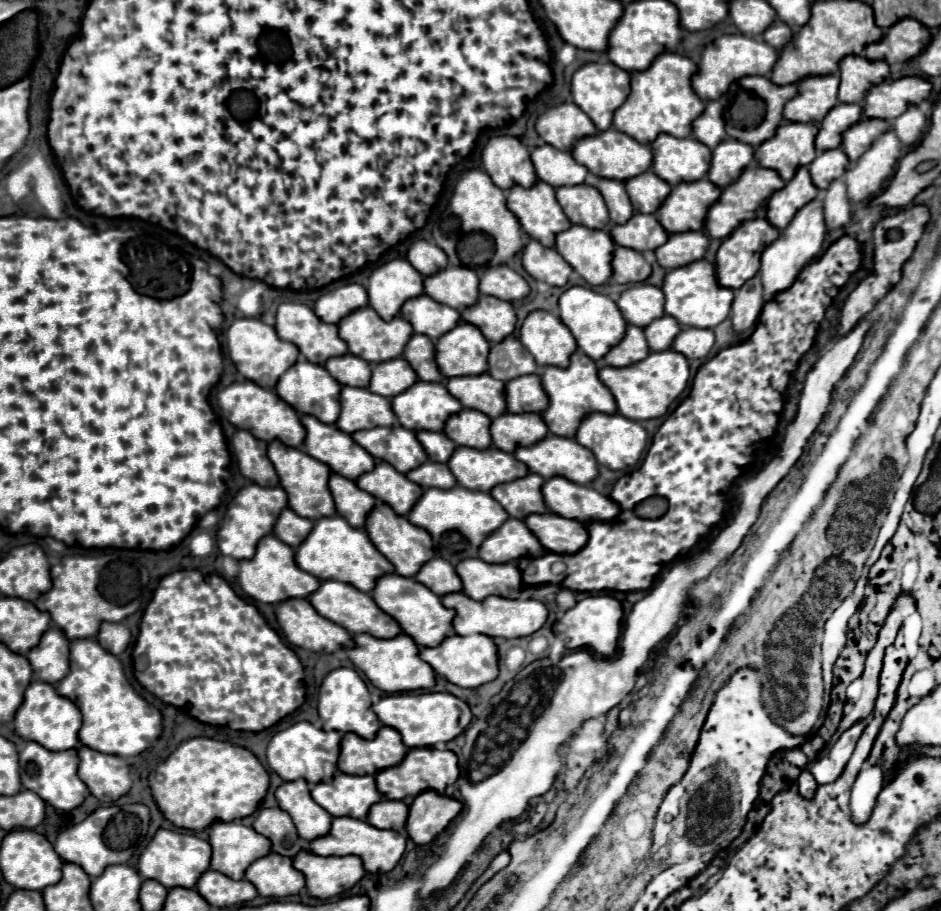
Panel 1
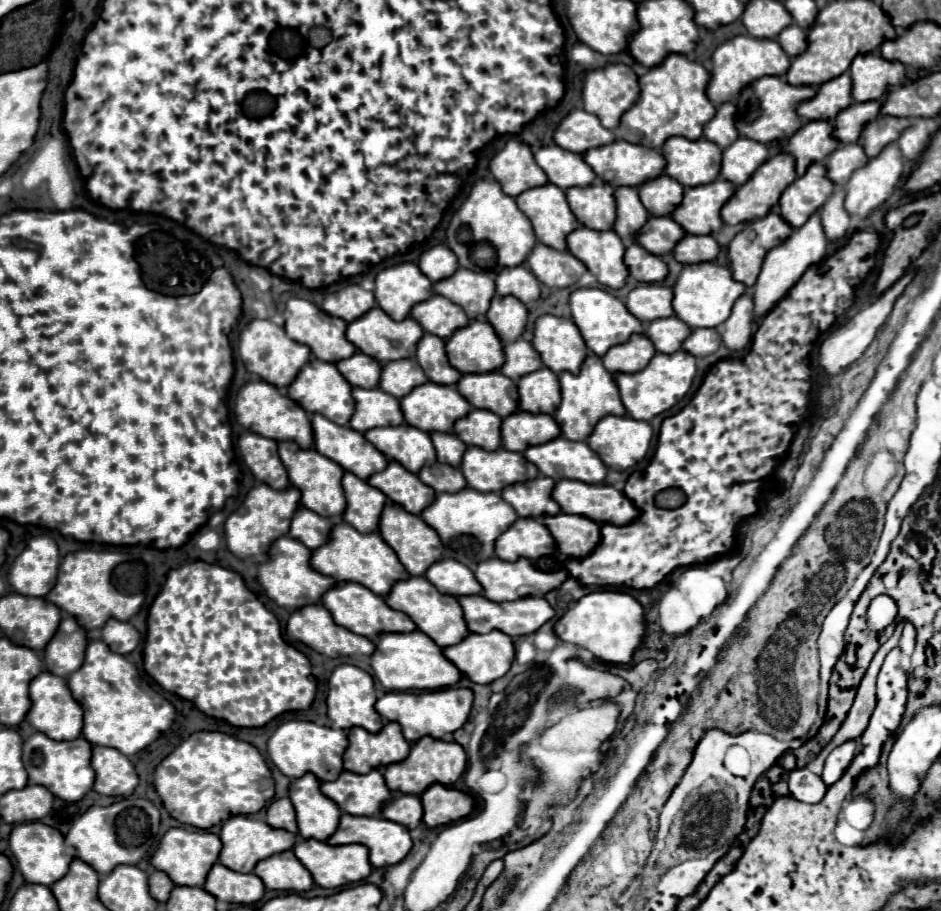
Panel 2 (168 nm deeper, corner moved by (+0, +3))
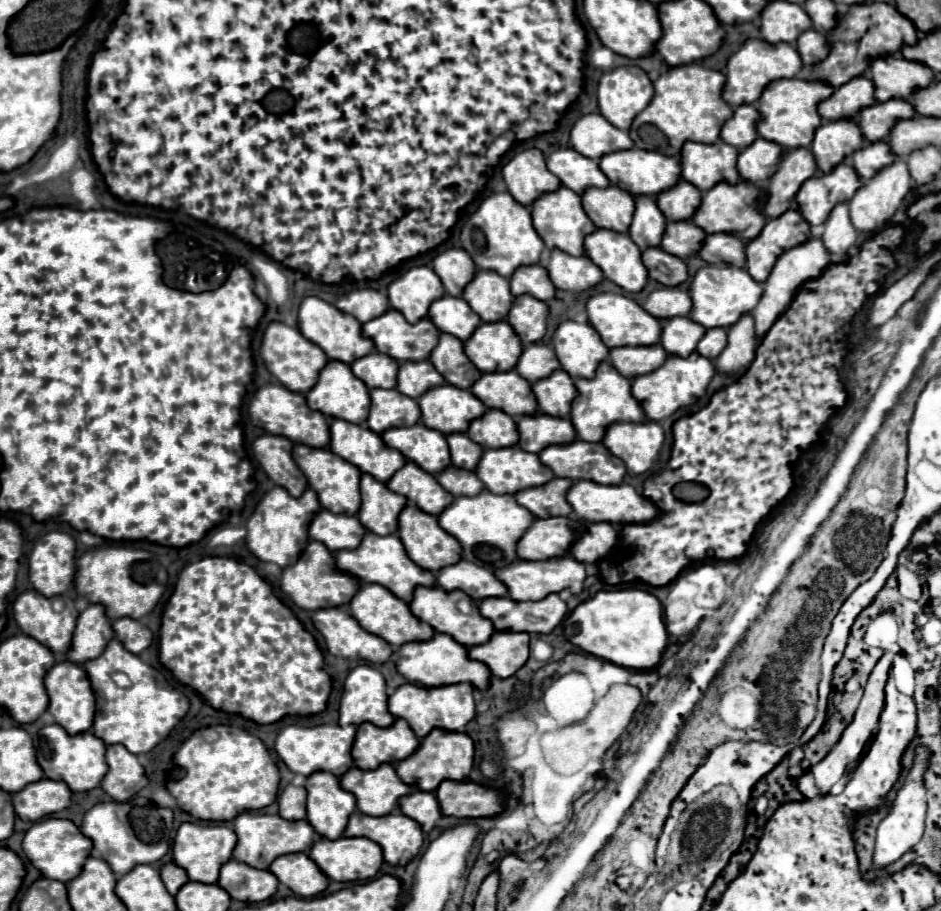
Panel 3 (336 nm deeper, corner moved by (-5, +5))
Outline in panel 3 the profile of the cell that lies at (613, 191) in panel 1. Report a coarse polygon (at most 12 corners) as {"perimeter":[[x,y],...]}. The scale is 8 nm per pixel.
{"perimeter":[[635,197],[629,237],[641,251],[661,245],[667,219],[653,197]]}

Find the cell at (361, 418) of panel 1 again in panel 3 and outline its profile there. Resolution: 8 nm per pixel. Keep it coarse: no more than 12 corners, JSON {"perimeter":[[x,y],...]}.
{"perimeter":[[371,389],[367,427],[411,427],[417,401],[397,389]]}

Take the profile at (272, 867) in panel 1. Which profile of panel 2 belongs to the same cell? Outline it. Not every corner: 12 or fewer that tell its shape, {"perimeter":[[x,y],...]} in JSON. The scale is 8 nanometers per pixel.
{"perimeter":[[292,851],[254,867],[268,889],[302,893],[312,875]]}

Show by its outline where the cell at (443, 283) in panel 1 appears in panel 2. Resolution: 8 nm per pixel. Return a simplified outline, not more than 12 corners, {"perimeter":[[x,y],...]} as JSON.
{"perimeter":[[458,267],[434,293],[484,317],[494,275]]}

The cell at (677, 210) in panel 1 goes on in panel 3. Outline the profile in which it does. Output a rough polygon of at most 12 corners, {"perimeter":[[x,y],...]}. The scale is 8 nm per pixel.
{"perimeter":[[717,183],[693,217],[707,235],[755,239],[761,189]]}

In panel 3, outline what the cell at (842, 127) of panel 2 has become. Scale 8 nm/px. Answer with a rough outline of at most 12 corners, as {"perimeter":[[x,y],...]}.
{"perimeter":[[891,99],[861,109],[867,141],[883,141],[897,119],[913,119],[911,101]]}

